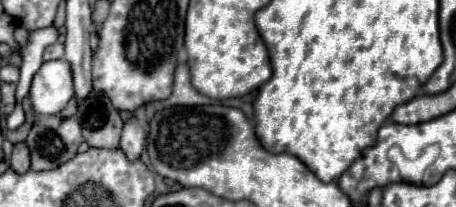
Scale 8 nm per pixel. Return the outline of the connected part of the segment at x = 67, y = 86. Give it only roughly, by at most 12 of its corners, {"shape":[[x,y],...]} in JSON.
{"shape":[[67,60],[43,62],[31,84],[39,114],[59,114],[73,98]]}

